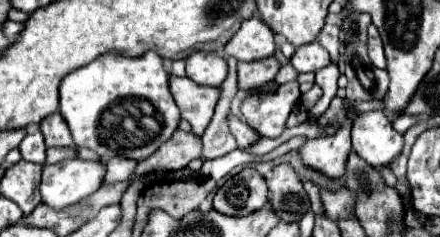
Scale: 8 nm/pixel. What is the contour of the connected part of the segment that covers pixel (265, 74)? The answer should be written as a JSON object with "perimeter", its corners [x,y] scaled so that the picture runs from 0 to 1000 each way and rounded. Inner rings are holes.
{"perimeter":[[[618,232],[609,249],[591,249],[591,257],[573,257],[573,266],[555,266],[545,257],[541,266],[541,367],[545,376],[582,376],[600,350],[614,350],[632,291],[636,291],[636,257]]]}

